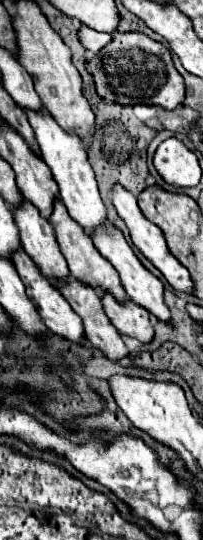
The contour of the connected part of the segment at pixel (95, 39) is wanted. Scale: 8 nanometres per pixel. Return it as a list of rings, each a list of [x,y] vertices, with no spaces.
[[[81,26],[77,30],[77,38],[79,42],[91,50],[91,52],[99,52],[107,42],[111,42],[111,34],[105,34],[105,32],[97,32],[97,30],[91,30],[87,26]]]

